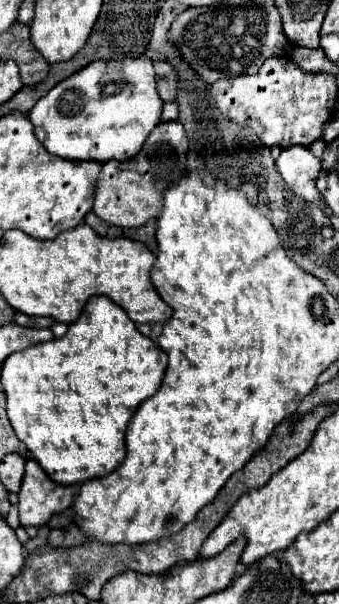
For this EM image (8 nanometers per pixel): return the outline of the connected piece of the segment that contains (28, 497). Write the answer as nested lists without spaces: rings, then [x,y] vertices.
[[[26,461],[26,473],[22,479],[22,487],[18,493],[18,511],[20,511],[20,525],[28,527],[42,527],[50,521],[54,513],[68,509],[78,495],[80,485],[68,487],[54,483],[38,461]]]

